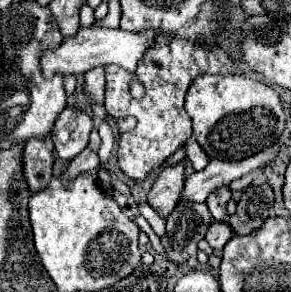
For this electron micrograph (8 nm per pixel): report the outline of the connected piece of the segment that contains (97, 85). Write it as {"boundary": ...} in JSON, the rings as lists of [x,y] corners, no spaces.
{"boundary":[[[95,68],[95,70],[89,70],[85,74],[85,94],[95,104],[105,102],[105,74],[103,74],[103,68]]]}

